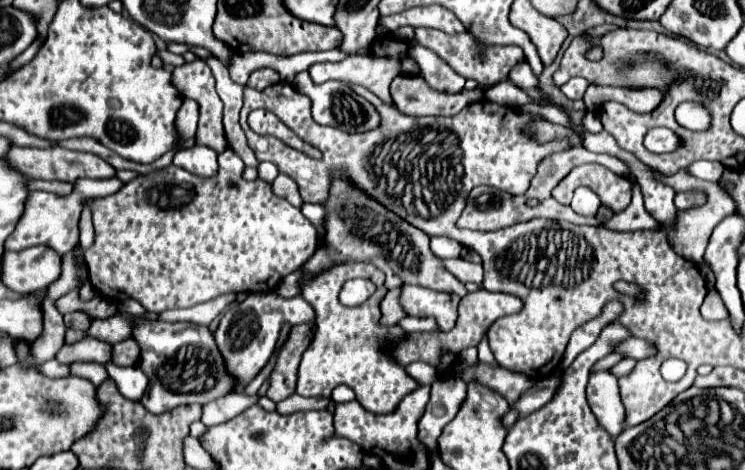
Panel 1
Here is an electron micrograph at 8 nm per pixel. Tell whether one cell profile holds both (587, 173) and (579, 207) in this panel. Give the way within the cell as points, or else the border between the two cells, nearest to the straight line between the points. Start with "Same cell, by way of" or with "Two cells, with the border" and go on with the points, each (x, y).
Two cells, with the border (570, 205), (573, 198), (573, 193), (576, 191), (576, 188), (582, 186), (588, 187), (590, 188), (590, 190), (593, 190), (598, 195), (601, 205)

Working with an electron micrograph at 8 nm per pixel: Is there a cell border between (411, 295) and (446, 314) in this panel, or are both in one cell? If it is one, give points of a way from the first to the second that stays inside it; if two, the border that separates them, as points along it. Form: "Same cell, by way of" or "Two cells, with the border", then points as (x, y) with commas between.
Same cell, by way of (445, 313)

